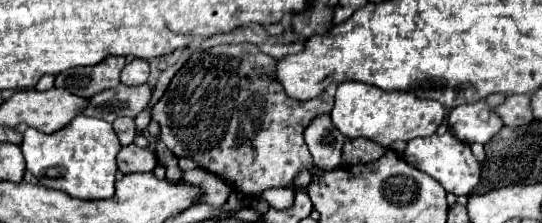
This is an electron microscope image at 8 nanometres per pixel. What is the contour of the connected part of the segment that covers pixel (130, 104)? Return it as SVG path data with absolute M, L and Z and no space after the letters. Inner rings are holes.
M118 84L116 88L110 88L106 92L100 92L92 98L88 98L88 108L82 110L82 114L100 118L106 122L114 122L114 118L130 116L136 118L150 100L152 88L148 84L142 86L126 86Z

